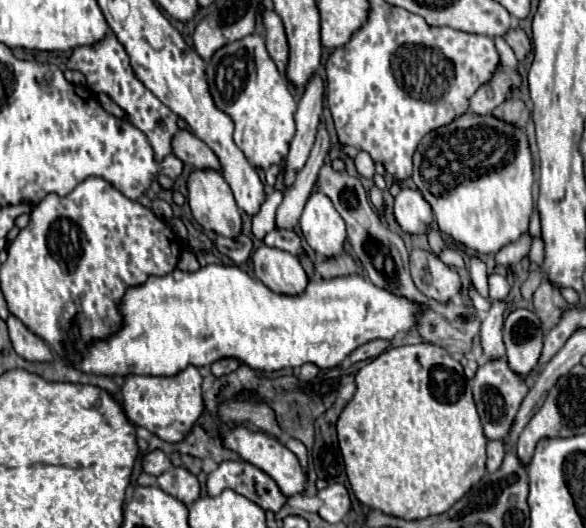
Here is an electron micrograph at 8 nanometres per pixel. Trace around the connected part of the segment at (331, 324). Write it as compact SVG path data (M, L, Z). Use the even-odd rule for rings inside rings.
M208 264L204 268L200 268L198 272L182 272L182 270L174 270L170 272L170 276L152 276L146 284L142 284L142 288L130 288L130 292L126 292L124 300L122 300L122 316L126 320L126 324L122 324L122 332L110 336L110 340L96 340L90 346L90 352L84 352L80 358L74 358L74 366L80 368L82 372L92 372L92 374L150 374L150 376L174 376L180 370L184 370L188 364L192 366L210 366L212 362L220 360L220 358L238 358L240 362L248 364L254 370L282 370L282 368L296 368L296 366L304 366L306 362L318 366L318 368L334 368L338 366L350 352L354 352L358 346L372 342L372 340L392 340L396 334L400 332L412 332L418 326L418 318L426 312L426 306L422 302L410 300L406 296L396 296L386 288L380 288L376 284L372 284L368 278L354 274L354 276L340 276L340 278L332 278L332 280L320 280L320 282L310 282L306 292L302 296L284 296L284 294L276 294L270 288L266 288L258 278L250 278L246 272L242 272L238 266L218 266L218 264Z

